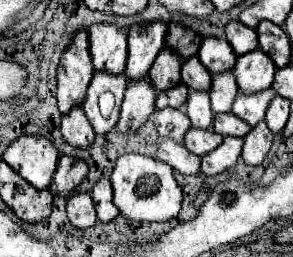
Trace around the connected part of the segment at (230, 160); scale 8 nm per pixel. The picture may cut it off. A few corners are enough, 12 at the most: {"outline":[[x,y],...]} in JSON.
{"outline":[[227,136],[201,158],[201,172],[215,176],[239,160],[243,138]]}

